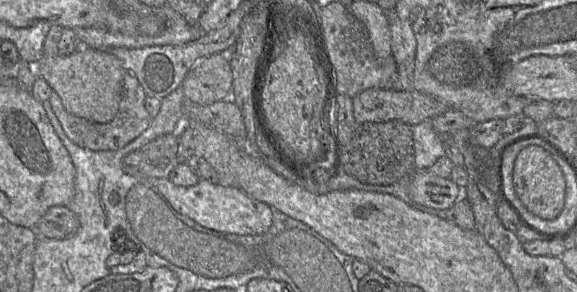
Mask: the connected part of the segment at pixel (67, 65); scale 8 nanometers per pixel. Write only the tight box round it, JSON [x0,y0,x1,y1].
[32,25,124,122]

